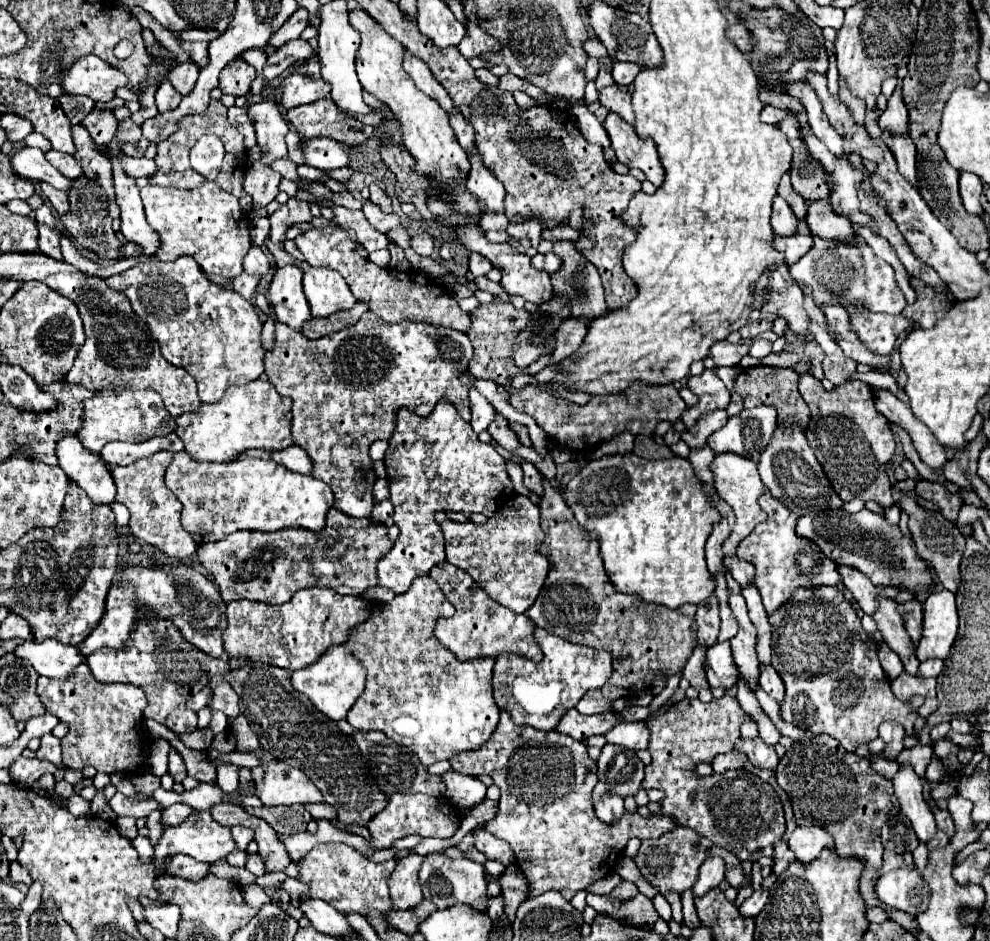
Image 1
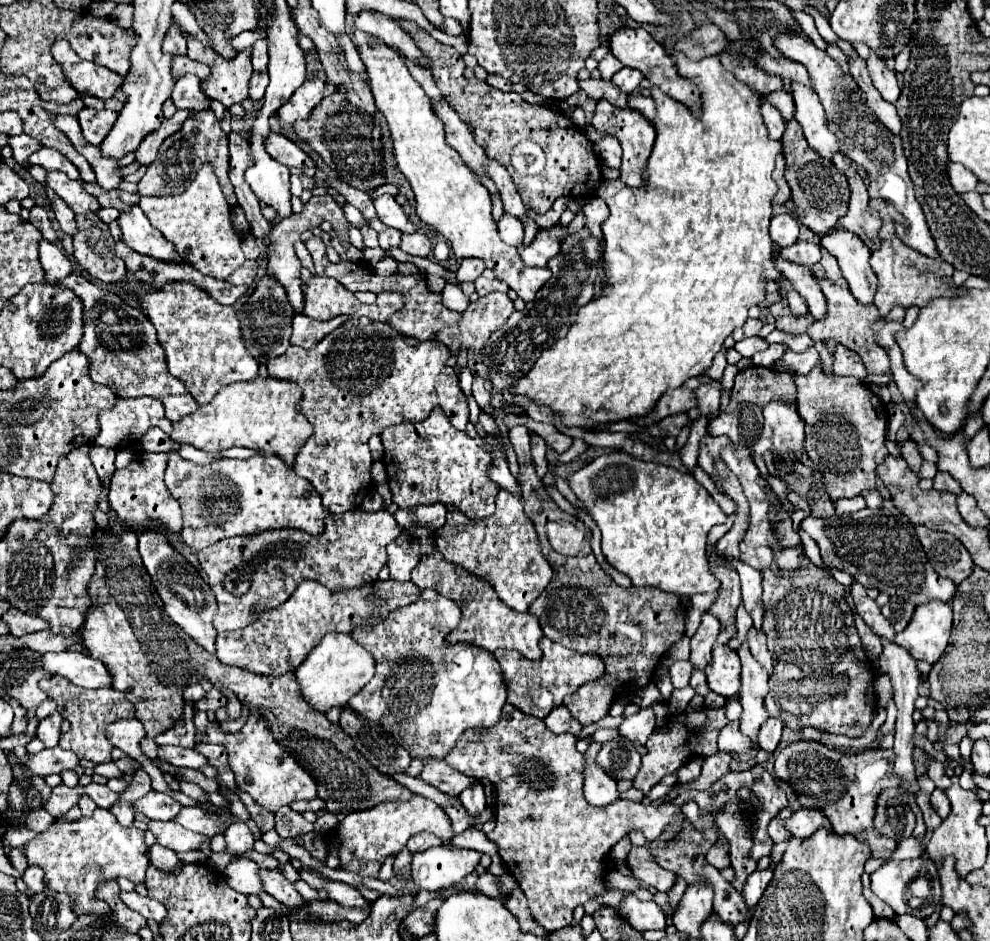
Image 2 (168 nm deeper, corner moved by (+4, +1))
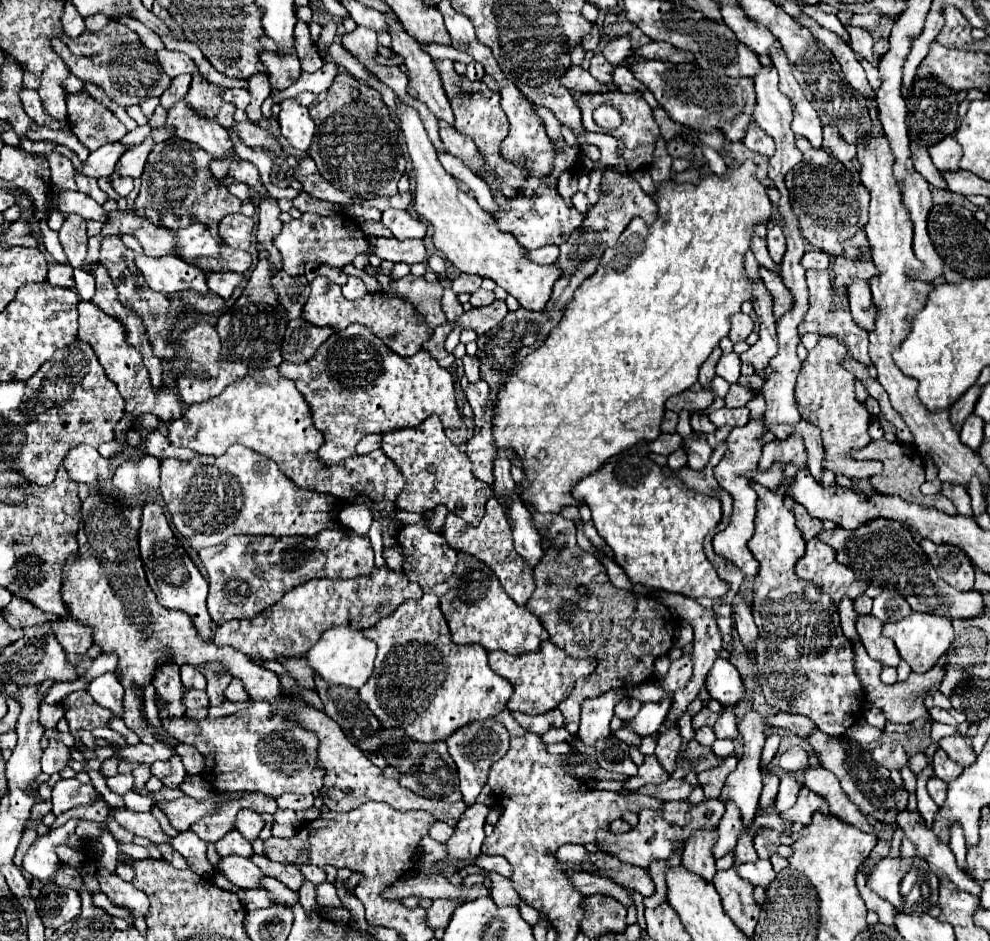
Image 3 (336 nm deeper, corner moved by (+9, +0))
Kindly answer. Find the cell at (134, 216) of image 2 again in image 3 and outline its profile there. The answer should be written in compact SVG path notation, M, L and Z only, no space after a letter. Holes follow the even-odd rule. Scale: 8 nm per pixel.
M137 254L135 256L137 268L143 272L147 284L165 296L181 290L197 290L197 292L209 292L205 274L197 270L197 266L189 266L175 254L165 254L165 256L147 256L147 254Z

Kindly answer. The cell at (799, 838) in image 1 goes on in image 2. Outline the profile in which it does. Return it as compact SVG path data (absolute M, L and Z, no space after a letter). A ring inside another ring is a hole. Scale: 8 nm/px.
M802 807L796 813L792 813L790 819L786 819L786 829L800 839L810 837L816 829L820 827L830 827L830 821L826 821L826 817L820 813L820 809L810 809L810 807Z

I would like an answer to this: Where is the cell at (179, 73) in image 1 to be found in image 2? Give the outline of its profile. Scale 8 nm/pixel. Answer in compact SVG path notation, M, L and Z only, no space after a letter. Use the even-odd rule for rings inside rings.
M184 75L182 81L174 85L174 93L170 99L174 101L176 109L192 111L190 117L194 117L194 113L200 113L202 109L210 109L210 99L206 99L200 89L200 79L194 75Z

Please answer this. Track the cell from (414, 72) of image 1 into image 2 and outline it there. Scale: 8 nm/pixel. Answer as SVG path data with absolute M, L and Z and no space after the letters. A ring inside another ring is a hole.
M360 11L356 15L356 29L362 29L370 35L376 35L382 39L388 47L396 47L400 53L404 53L408 59L418 63L418 57L422 57L422 51L414 43L414 39L390 17L376 13L376 11Z

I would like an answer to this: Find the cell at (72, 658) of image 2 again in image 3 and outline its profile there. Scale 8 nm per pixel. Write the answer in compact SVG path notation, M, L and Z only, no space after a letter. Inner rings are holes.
M113 672L101 674L93 680L89 680L87 686L87 694L91 698L95 698L97 704L113 710L115 716L121 718L121 698L123 698L123 686L117 680L117 676Z

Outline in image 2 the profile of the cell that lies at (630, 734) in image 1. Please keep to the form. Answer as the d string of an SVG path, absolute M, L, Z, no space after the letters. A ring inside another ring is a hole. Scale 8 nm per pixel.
M646 707L646 709L640 709L638 713L626 717L624 723L618 727L618 731L622 737L644 745L646 739L652 735L654 725L656 725L656 713L650 707Z

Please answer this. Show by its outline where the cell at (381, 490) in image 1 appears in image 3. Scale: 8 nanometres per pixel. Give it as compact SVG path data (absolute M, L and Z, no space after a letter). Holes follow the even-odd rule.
M376 520L372 522L372 525L368 532L368 537L371 542L371 546L374 551L374 563L375 567L380 568L385 564L383 558L383 541L382 541L382 530L380 523Z

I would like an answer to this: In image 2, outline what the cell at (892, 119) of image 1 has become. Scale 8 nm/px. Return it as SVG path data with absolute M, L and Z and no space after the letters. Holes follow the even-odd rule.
M870 53L866 63L868 63L870 77L874 81L874 87L880 91L880 95L886 101L896 103L898 97L900 97L900 87L898 87L898 81L896 81L896 73L892 69L888 69L886 61L880 59L878 53Z

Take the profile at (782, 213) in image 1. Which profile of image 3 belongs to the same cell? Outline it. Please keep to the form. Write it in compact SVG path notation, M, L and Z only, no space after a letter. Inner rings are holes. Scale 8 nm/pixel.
M771 224L767 232L767 246L769 246L769 256L779 264L783 254L785 254L785 234L781 224Z

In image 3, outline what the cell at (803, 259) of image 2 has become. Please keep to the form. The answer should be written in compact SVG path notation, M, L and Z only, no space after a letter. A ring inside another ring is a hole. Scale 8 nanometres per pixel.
M813 250L813 252L805 252L801 258L803 268L827 268L829 266L829 256L825 252Z

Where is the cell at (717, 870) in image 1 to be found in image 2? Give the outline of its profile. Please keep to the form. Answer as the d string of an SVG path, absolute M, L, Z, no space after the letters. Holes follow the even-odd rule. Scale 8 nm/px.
M714 845L714 847L708 851L706 859L708 859L708 863L714 865L716 869L730 867L730 853L728 853L728 851L730 851L728 845Z

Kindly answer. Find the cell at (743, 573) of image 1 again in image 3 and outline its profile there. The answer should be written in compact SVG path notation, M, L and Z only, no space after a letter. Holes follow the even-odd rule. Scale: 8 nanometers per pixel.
M691 436L691 440L689 440L689 446L683 446L685 450L687 450L687 456L689 456L689 466L693 468L693 470L699 470L699 472L703 472L705 470L705 466L707 466L707 462L709 462L709 458L711 458L711 446L707 444L707 440L703 438L703 436Z

